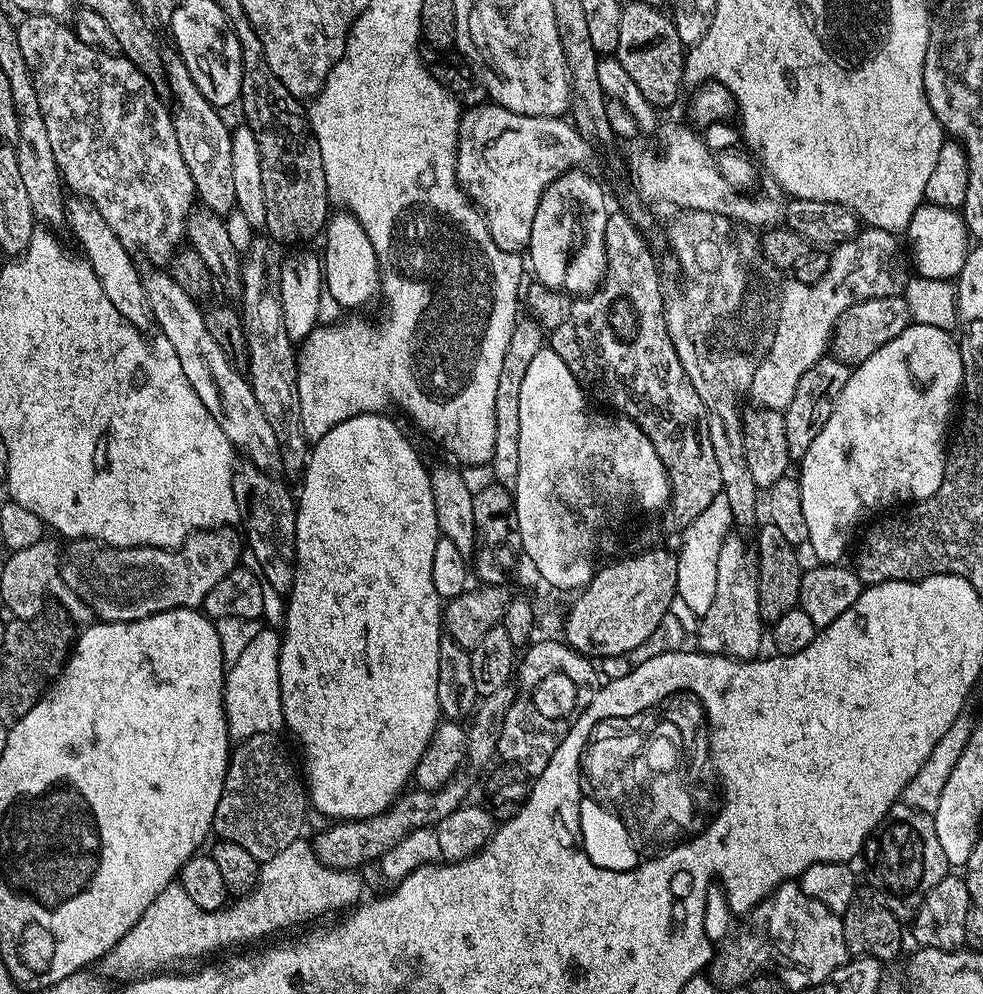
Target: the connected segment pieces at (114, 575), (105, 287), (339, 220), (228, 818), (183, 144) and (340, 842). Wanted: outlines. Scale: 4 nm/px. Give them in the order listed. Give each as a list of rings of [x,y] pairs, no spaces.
[[[225,526],[219,530],[196,532],[178,548],[111,548],[95,540],[73,540],[64,552],[64,565],[59,565],[58,576],[78,599],[92,607],[96,615],[93,617],[104,622],[141,620],[175,608],[199,609],[206,594],[210,594],[210,590],[214,590],[214,586],[241,563],[242,540],[232,531],[231,527]]]
[[[69,197],[65,203],[66,224],[67,227],[70,226],[75,238],[82,246],[81,251],[94,270],[106,298],[113,303],[118,314],[122,314],[122,318],[132,320],[137,318],[136,316],[151,317],[152,310],[150,302],[146,298],[144,279],[141,271],[137,271],[132,262],[133,253],[114,234],[110,226],[107,225],[106,218],[98,213],[91,200],[87,197],[73,197]]]
[[[340,210],[333,215],[326,225],[323,233],[324,252],[322,263],[324,265],[324,287],[327,295],[343,308],[364,308],[372,299],[381,295],[380,263],[374,254],[374,245],[370,238],[366,238],[366,230],[354,218],[351,212]]]
[[[263,732],[239,741],[231,749],[228,769],[224,775],[222,798],[218,798],[218,810],[212,819],[215,835],[221,840],[236,842],[259,862],[268,861],[286,846],[301,839],[304,819],[310,813],[310,801],[301,773],[292,765],[286,749],[280,745],[279,735]]]
[[[172,58],[167,61],[166,73],[168,72],[168,84],[176,95],[176,110],[171,113],[172,125],[178,134],[178,148],[182,150],[182,158],[186,158],[188,167],[188,179],[194,182],[196,195],[199,203],[208,208],[214,214],[222,217],[229,215],[236,206],[234,198],[234,173],[230,163],[230,146],[232,145],[232,133],[229,125],[224,125],[221,113],[211,104],[198,90],[198,86],[190,78],[186,66],[179,58]]]
[[[452,775],[440,788],[432,791],[417,786],[405,791],[381,816],[374,816],[370,820],[333,823],[331,825],[333,828],[324,828],[316,837],[311,837],[311,846],[320,855],[321,860],[332,868],[360,870],[363,869],[363,864],[375,865],[381,856],[394,850],[394,846],[398,846],[402,838],[406,838],[419,828],[432,828],[438,825],[444,818],[466,804],[472,784],[462,775]]]

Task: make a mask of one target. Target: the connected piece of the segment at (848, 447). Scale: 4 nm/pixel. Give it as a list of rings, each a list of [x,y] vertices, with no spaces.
[[[915,322],[909,324],[906,330],[902,330],[902,334],[898,334],[898,338],[886,342],[886,346],[882,346],[882,350],[876,351],[875,354],[870,354],[870,358],[866,358],[866,362],[857,364],[852,368],[852,377],[844,384],[842,394],[836,400],[836,405],[830,414],[830,418],[826,418],[826,426],[822,426],[822,430],[818,430],[818,438],[814,438],[814,442],[810,442],[810,450],[806,450],[806,454],[798,462],[798,468],[800,468],[798,479],[800,482],[800,493],[802,494],[802,514],[804,515],[806,530],[808,531],[806,544],[807,547],[812,547],[813,554],[817,556],[815,559],[819,563],[838,564],[845,559],[843,557],[844,551],[847,550],[848,543],[851,542],[852,535],[856,532],[856,527],[863,522],[864,515],[867,512],[876,512],[879,508],[890,507],[891,504],[904,506],[912,501],[919,502],[925,500],[936,493],[938,486],[942,486],[946,463],[946,441],[949,439],[948,423],[952,420],[952,411],[955,410],[956,404],[958,408],[958,397],[961,395],[963,386],[962,354],[960,353],[957,337],[952,332],[939,329],[934,325]]]

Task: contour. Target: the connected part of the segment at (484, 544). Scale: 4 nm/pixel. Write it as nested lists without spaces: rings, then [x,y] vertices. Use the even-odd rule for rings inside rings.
[[[493,483],[481,493],[473,495],[474,526],[476,527],[476,554],[474,557],[474,576],[481,585],[500,586],[504,579],[511,577],[516,565],[521,563],[522,549],[518,534],[518,518],[513,493],[498,483]]]

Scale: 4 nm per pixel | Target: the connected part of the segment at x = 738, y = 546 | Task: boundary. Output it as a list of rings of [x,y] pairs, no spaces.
[[[729,535],[722,542],[722,550],[718,550],[717,581],[715,583],[714,602],[710,605],[704,616],[699,617],[699,628],[694,633],[695,647],[702,652],[709,652],[711,656],[730,656],[733,660],[754,660],[761,655],[760,647],[766,644],[766,625],[758,614],[758,586],[754,560],[748,557],[750,548],[736,537]]]

